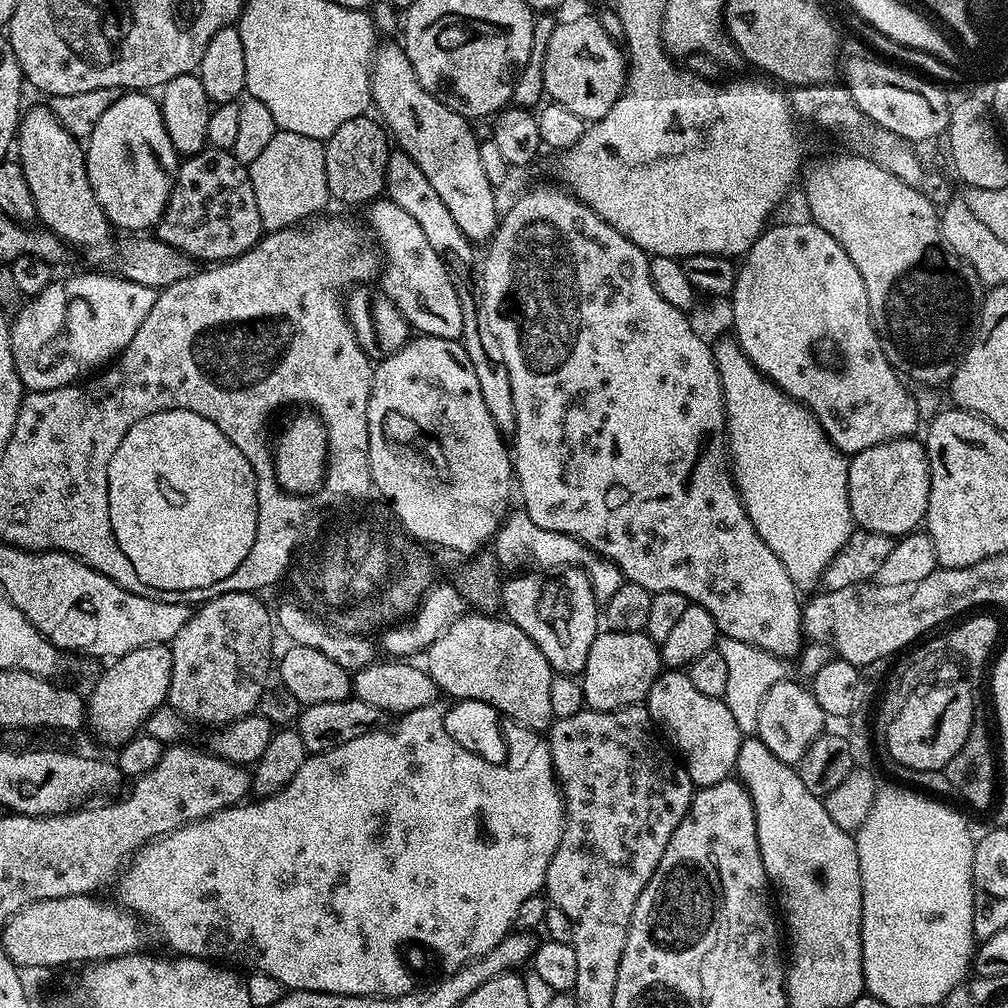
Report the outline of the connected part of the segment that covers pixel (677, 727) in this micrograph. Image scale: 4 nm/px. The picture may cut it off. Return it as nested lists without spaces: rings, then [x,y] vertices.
[[[666,670],[656,677],[646,701],[653,723],[676,746],[695,787],[708,787],[727,779],[735,769],[744,734],[723,699],[701,694],[682,670]]]

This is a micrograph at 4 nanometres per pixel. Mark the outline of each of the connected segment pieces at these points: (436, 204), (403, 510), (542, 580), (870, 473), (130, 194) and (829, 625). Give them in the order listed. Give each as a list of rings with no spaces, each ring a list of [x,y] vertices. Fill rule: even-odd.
[[[403,150],[389,151],[386,178],[384,179],[384,192],[392,204],[402,206],[402,210],[406,210],[408,220],[411,223],[422,226],[422,231],[426,234],[430,244],[443,255],[449,265],[461,264],[468,272],[474,271],[475,268],[477,271],[477,249],[472,241],[466,238],[466,234],[462,234],[462,230],[458,230],[458,222],[454,222],[454,217],[450,215],[450,210],[446,210],[442,198],[438,198],[438,193],[434,190],[434,186],[430,186],[430,181],[426,178],[426,174],[422,172],[418,162],[414,162],[414,158],[408,152]]]
[[[420,336],[417,338],[409,339],[408,345],[405,346],[402,350],[393,352],[391,354],[385,355],[383,357],[384,361],[381,364],[377,363],[374,368],[374,375],[372,377],[372,393],[368,399],[368,422],[369,422],[369,464],[370,464],[370,474],[372,475],[372,487],[377,493],[379,491],[382,495],[388,499],[387,507],[389,509],[396,508],[400,511],[400,517],[407,522],[408,528],[412,528],[416,532],[416,536],[425,536],[425,538],[430,538],[435,544],[449,544],[450,550],[463,550],[469,555],[479,553],[484,543],[491,541],[493,537],[499,533],[502,525],[505,523],[506,517],[509,515],[510,507],[508,508],[508,499],[511,496],[514,496],[514,456],[510,451],[509,445],[508,448],[504,445],[504,436],[502,431],[495,424],[494,418],[491,417],[490,410],[488,409],[488,403],[486,398],[482,398],[482,390],[478,386],[478,377],[474,374],[474,366],[470,362],[470,358],[466,354],[463,343],[460,340],[443,340],[437,336]]]
[[[564,570],[559,574],[536,574],[540,576],[520,576],[524,574],[516,574],[513,580],[505,579],[503,581],[504,585],[504,598],[502,601],[502,612],[507,619],[511,620],[512,623],[517,624],[519,628],[523,630],[526,635],[528,635],[533,642],[538,646],[538,650],[544,652],[544,657],[546,662],[551,666],[553,673],[556,674],[580,674],[583,673],[584,667],[586,666],[586,658],[590,654],[590,646],[594,642],[596,633],[601,627],[602,620],[598,615],[598,608],[596,612],[596,603],[598,603],[598,597],[596,595],[595,587],[591,580],[588,579],[587,571],[580,570],[580,572],[572,572],[576,570]]]
[[[916,438],[887,440],[884,444],[870,446],[855,453],[848,460],[848,501],[852,519],[857,529],[877,532],[891,538],[899,538],[917,531],[925,523],[930,498],[930,478],[932,471],[928,465],[928,449]]]
[[[132,90],[127,94],[117,95],[116,101],[108,107],[106,112],[102,114],[102,118],[98,118],[98,122],[94,126],[91,136],[86,140],[86,163],[88,165],[88,177],[90,178],[90,186],[94,190],[94,194],[98,198],[98,202],[102,206],[104,213],[108,215],[109,221],[113,225],[116,224],[120,228],[129,228],[132,234],[140,234],[143,228],[151,229],[160,221],[161,214],[166,210],[168,199],[172,193],[172,185],[178,167],[178,153],[175,146],[170,142],[170,134],[164,125],[164,115],[160,112],[160,105],[155,99],[151,100],[151,95],[145,94],[140,90]]]
[[[869,580],[846,588],[825,591],[825,595],[822,597],[819,597],[818,594],[813,595],[809,599],[813,600],[808,604],[806,602],[802,608],[801,627],[803,633],[806,638],[810,637],[816,642],[832,647],[836,651],[833,653],[839,657],[849,659],[852,664],[864,668],[866,664],[896,653],[916,638],[921,639],[940,626],[936,616],[932,616],[932,620],[928,620],[928,624],[924,624],[924,612],[936,612],[936,608],[924,608],[924,604],[932,604],[932,600],[928,600],[928,592],[924,592],[924,588],[928,588],[928,584],[925,580],[920,580],[914,586],[914,589],[920,592],[920,596],[916,596],[912,589],[906,590],[903,584],[877,584],[875,581]]]

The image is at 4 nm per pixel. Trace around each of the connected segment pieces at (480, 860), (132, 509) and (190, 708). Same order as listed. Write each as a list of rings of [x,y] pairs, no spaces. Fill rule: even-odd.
[[[433,702],[427,704],[426,706],[422,706],[418,710],[414,710],[413,712],[403,713],[401,720],[404,721],[401,722],[400,728],[394,729],[393,732],[388,732],[389,730],[367,732],[366,734],[362,734],[358,738],[354,738],[350,742],[346,742],[337,748],[331,748],[325,752],[318,752],[309,755],[308,761],[302,766],[302,770],[298,770],[298,774],[294,774],[292,781],[290,781],[285,788],[280,789],[279,792],[257,799],[257,804],[245,803],[243,806],[227,808],[218,814],[208,817],[207,820],[196,820],[192,824],[185,824],[184,827],[179,828],[157,842],[150,844],[135,857],[135,860],[131,865],[131,868],[133,868],[130,872],[130,876],[124,882],[125,902],[123,901],[123,903],[127,905],[133,913],[139,914],[141,917],[144,915],[148,918],[152,918],[156,922],[157,926],[160,927],[160,930],[164,934],[165,938],[168,939],[169,946],[176,950],[174,952],[183,954],[185,957],[211,958],[216,962],[230,962],[234,957],[234,950],[242,948],[242,946],[236,946],[236,944],[245,944],[245,942],[250,944],[252,952],[254,952],[254,950],[258,950],[254,958],[256,958],[256,964],[259,964],[262,968],[264,968],[262,974],[266,974],[270,978],[274,978],[285,989],[295,990],[298,992],[325,992],[326,994],[332,994],[334,996],[374,996],[377,998],[383,998],[386,996],[405,996],[408,992],[413,991],[414,988],[414,983],[412,984],[414,974],[410,970],[404,972],[404,968],[401,967],[400,960],[397,960],[396,955],[397,945],[399,945],[401,941],[405,940],[414,940],[425,949],[426,947],[436,948],[438,955],[445,956],[448,960],[457,960],[457,965],[460,966],[467,965],[469,962],[479,960],[481,957],[490,954],[490,952],[498,946],[498,942],[502,942],[513,931],[516,919],[518,918],[518,909],[522,907],[522,902],[526,902],[528,898],[537,895],[537,893],[544,888],[544,879],[548,874],[548,867],[550,866],[550,862],[554,858],[554,854],[558,850],[558,846],[564,837],[566,808],[562,803],[562,788],[558,783],[558,776],[554,771],[554,765],[552,763],[551,747],[540,748],[540,752],[536,752],[536,756],[532,756],[532,764],[528,764],[528,778],[530,778],[530,788],[528,788],[528,792],[508,792],[508,794],[506,794],[506,800],[504,800],[504,771],[501,770],[499,763],[484,759],[478,754],[472,753],[468,749],[464,749],[462,745],[459,745],[458,742],[454,740],[454,738],[449,736],[447,733],[447,726],[445,724],[445,711],[445,705],[442,706],[440,705],[440,702]],[[280,892],[288,892],[288,898],[284,896],[284,902],[282,902],[282,906],[284,906],[284,914],[286,914],[286,910],[292,914],[292,918],[290,918],[290,920],[294,920],[294,922],[292,922],[294,926],[296,926],[296,924],[298,924],[298,926],[308,926],[308,928],[306,928],[306,936],[308,936],[308,938],[310,938],[310,934],[312,934],[312,928],[310,928],[310,926],[316,926],[316,932],[314,932],[314,934],[316,934],[316,938],[338,938],[338,936],[332,936],[332,930],[336,930],[336,932],[338,932],[338,930],[344,930],[344,926],[346,926],[346,958],[328,958],[328,956],[322,956],[322,958],[310,958],[310,956],[304,956],[304,954],[310,954],[310,950],[302,950],[302,956],[298,956],[298,958],[296,958],[296,956],[294,956],[294,958],[280,958],[280,938],[284,938],[284,930],[282,930],[282,934],[280,934],[280,920],[286,920],[286,918],[280,918]],[[298,914],[306,914],[304,922],[296,922],[296,920],[302,920],[302,918],[298,918]]]
[[[185,408],[162,410],[158,414],[150,414],[146,418],[142,418],[142,422],[134,422],[134,426],[130,426],[130,430],[126,430],[126,438],[122,438],[122,446],[118,446],[114,458],[110,458],[110,470],[108,471],[108,509],[110,510],[110,526],[114,530],[114,538],[118,538],[118,546],[122,546],[122,554],[126,554],[126,558],[130,558],[135,572],[142,578],[142,582],[146,582],[146,586],[154,586],[154,590],[158,590],[161,594],[168,594],[168,592],[204,592],[207,588],[215,589],[222,582],[222,578],[230,578],[234,574],[234,570],[238,570],[238,566],[242,566],[242,562],[246,559],[246,554],[250,554],[250,546],[254,546],[254,534],[258,530],[257,490],[258,478],[254,474],[254,466],[250,466],[250,458],[246,458],[246,454],[243,450],[238,446],[234,446],[230,442],[230,438],[226,438],[223,434],[218,435],[213,424],[210,423],[209,420],[204,420],[202,414],[194,414]]]
[[[220,592],[213,600],[208,600],[204,605],[195,611],[195,614],[188,620],[186,626],[182,628],[178,635],[170,641],[172,649],[172,677],[168,687],[167,707],[173,708],[181,717],[188,720],[197,720],[200,724],[220,724],[219,726],[229,726],[235,724],[237,720],[243,720],[246,716],[251,716],[260,707],[260,699],[263,698],[265,689],[269,687],[268,671],[273,671],[274,656],[272,660],[272,628],[274,632],[274,618],[270,610],[260,601],[261,597],[254,592]]]

